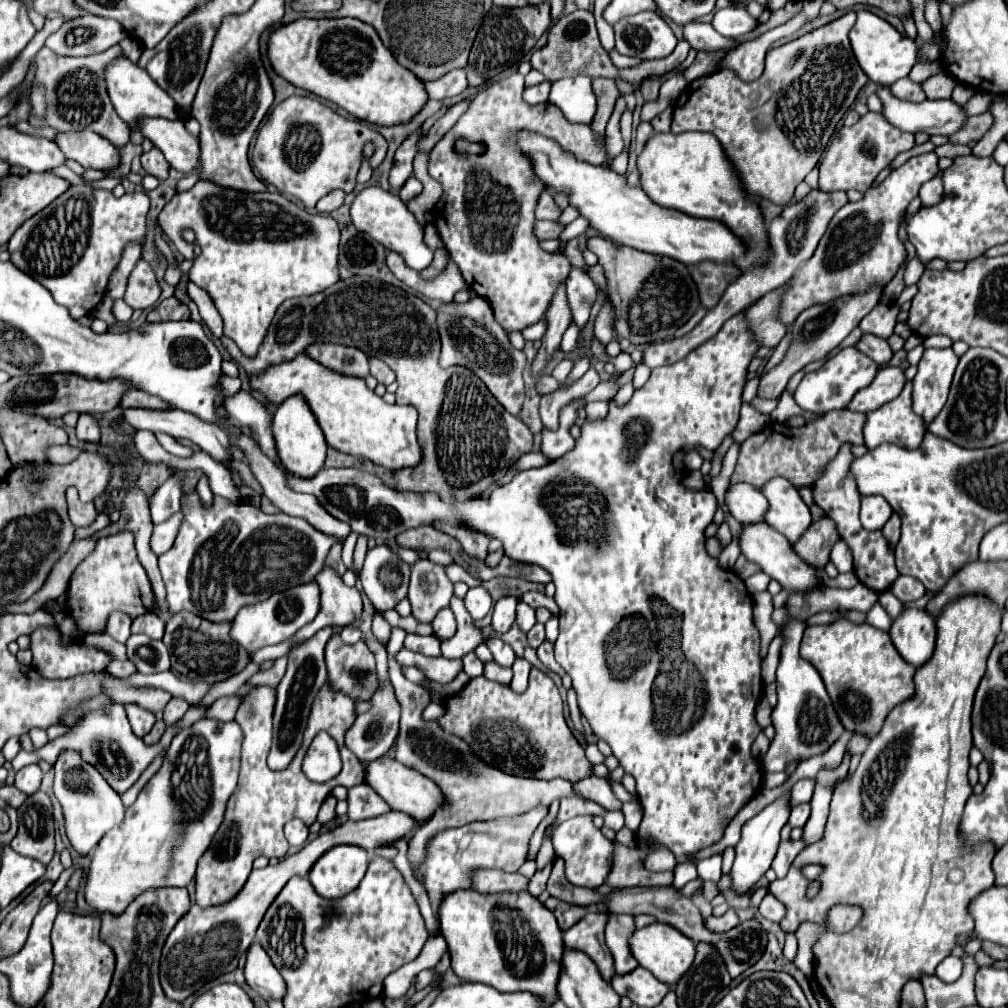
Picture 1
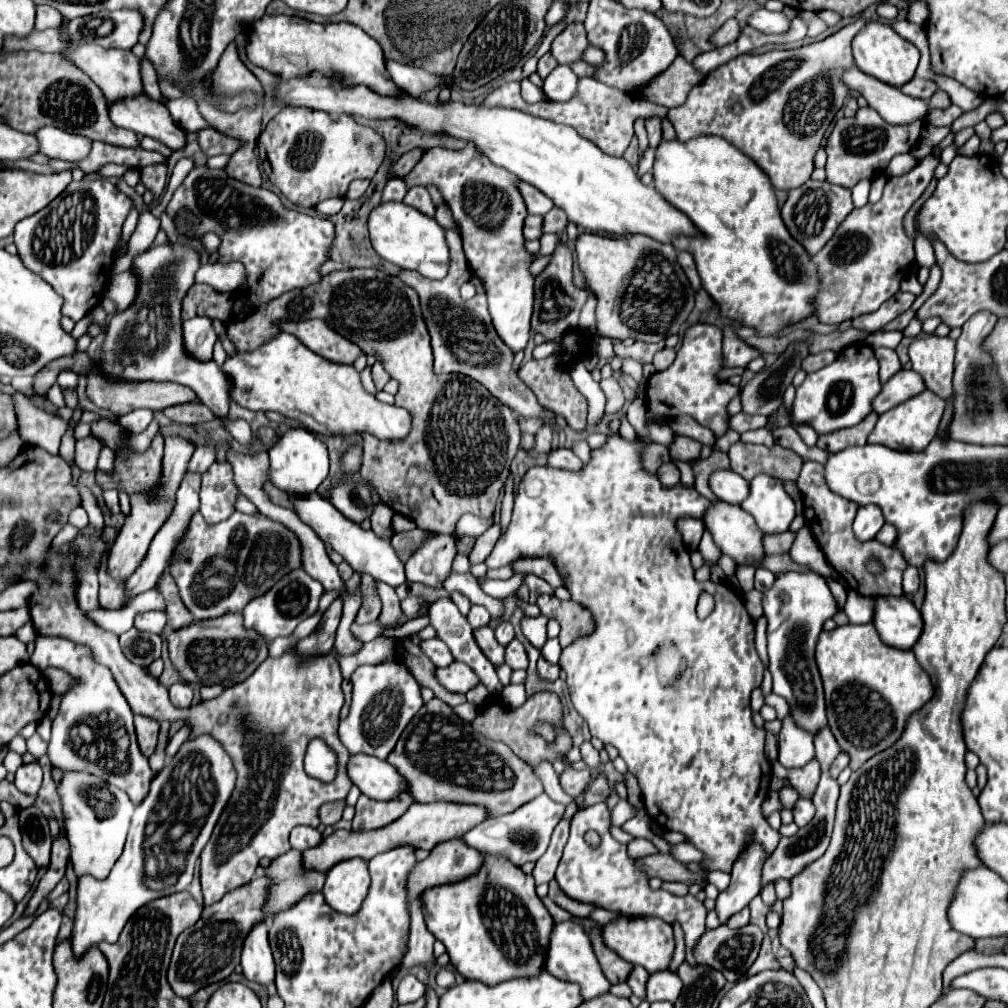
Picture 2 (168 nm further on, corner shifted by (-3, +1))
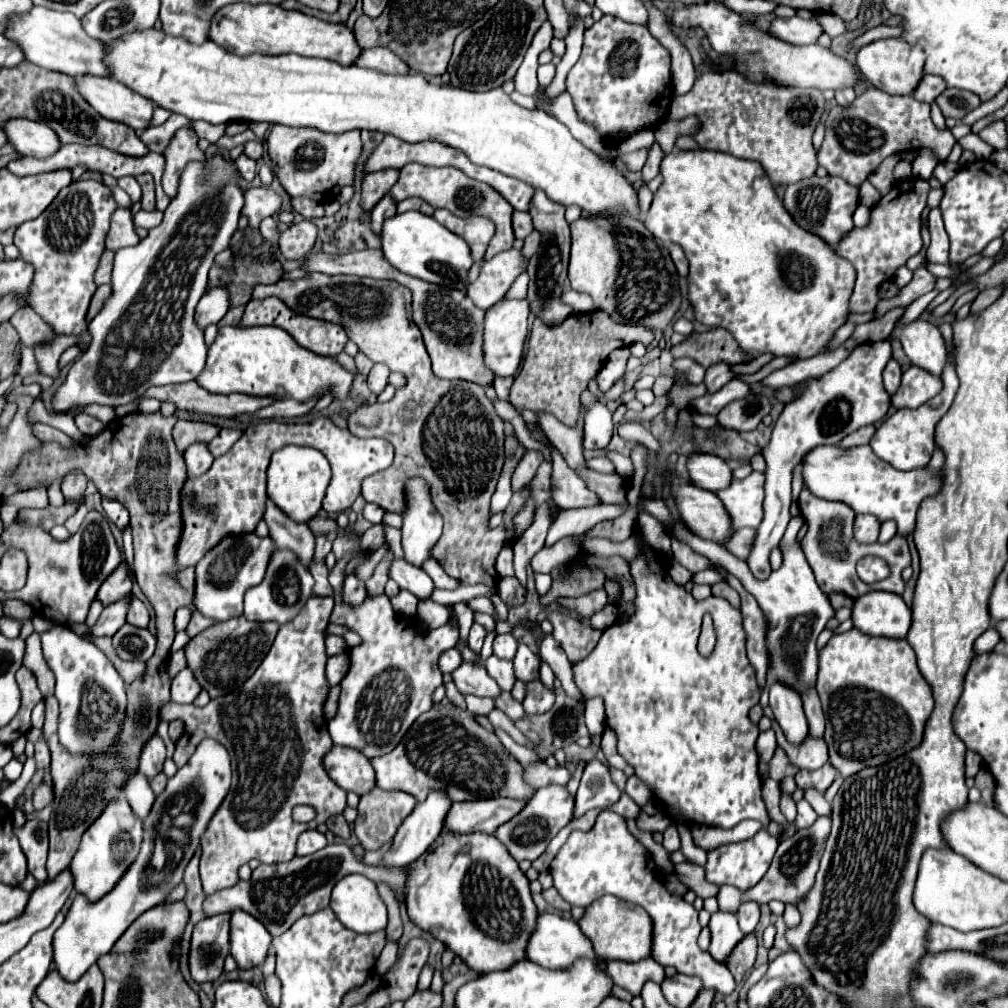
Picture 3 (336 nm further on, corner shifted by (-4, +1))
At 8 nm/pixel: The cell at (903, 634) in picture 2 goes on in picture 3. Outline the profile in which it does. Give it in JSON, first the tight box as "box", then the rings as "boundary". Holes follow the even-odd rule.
{"box":[852,592,912,638],"boundary":[[[868,592],[856,598],[852,608],[854,626],[868,636],[906,638],[912,626],[912,610],[902,596],[892,592]]]}

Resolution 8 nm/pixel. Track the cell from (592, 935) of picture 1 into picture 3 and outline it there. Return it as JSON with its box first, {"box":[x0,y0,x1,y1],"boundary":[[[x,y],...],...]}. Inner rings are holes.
{"box":[604,958,664,994],"boundary":[[[646,958],[640,962],[618,962],[618,960],[606,960],[604,962],[608,978],[612,978],[612,982],[624,990],[628,990],[630,994],[640,994],[642,984],[646,980],[654,980],[654,982],[662,982],[664,980],[664,968],[660,964],[656,964],[656,960]]]}

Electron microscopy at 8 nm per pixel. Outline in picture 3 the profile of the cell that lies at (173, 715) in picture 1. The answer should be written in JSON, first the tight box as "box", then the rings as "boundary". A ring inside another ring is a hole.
{"box":[172,668,200,704],"boundary":[[[188,668],[178,672],[178,676],[172,680],[172,702],[192,704],[194,698],[198,696],[198,692],[200,692],[200,684],[194,680],[194,676]]]}

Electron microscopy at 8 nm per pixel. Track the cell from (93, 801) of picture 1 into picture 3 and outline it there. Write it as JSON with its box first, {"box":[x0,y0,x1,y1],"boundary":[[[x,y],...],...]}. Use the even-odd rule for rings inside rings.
{"box":[70,798,142,900],"boundary":[[[124,798],[110,800],[104,806],[104,812],[84,832],[80,848],[70,864],[76,892],[86,894],[88,900],[98,900],[106,892],[110,892],[122,878],[134,856],[138,854],[140,842],[142,842],[142,820],[132,812],[128,800]]]}

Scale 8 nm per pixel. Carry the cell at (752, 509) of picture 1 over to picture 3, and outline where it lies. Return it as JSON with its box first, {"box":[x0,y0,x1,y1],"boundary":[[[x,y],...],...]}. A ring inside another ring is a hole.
{"box":[688,454,732,492],"boundary":[[[694,454],[688,462],[688,472],[696,486],[710,492],[718,492],[732,484],[732,468],[718,456]]]}

